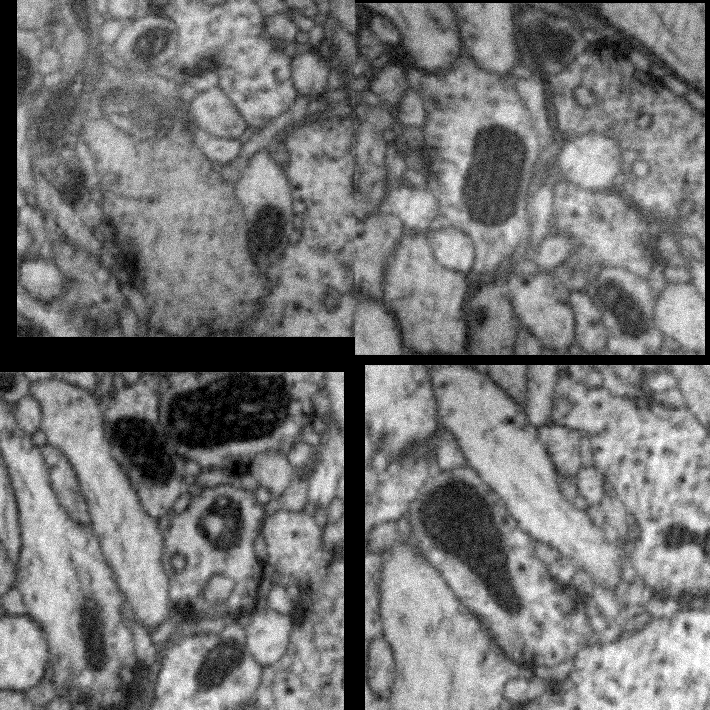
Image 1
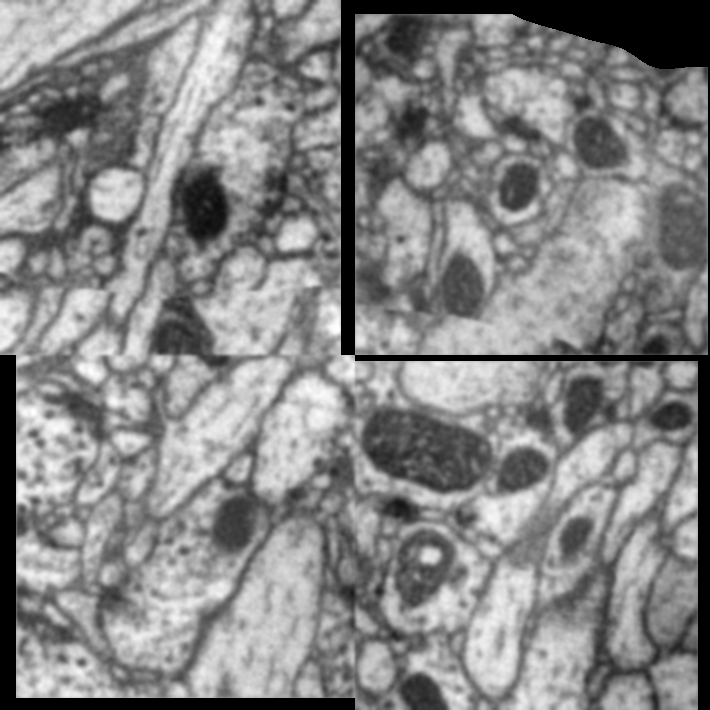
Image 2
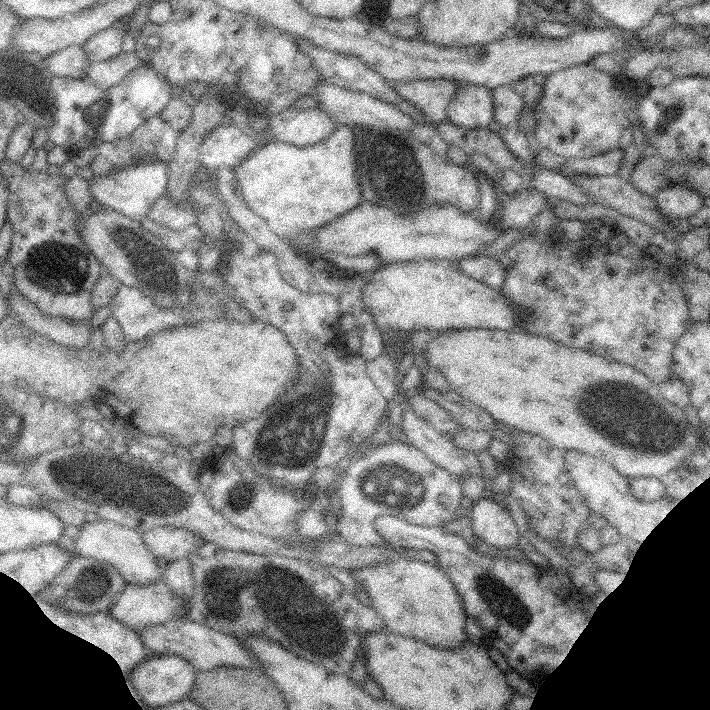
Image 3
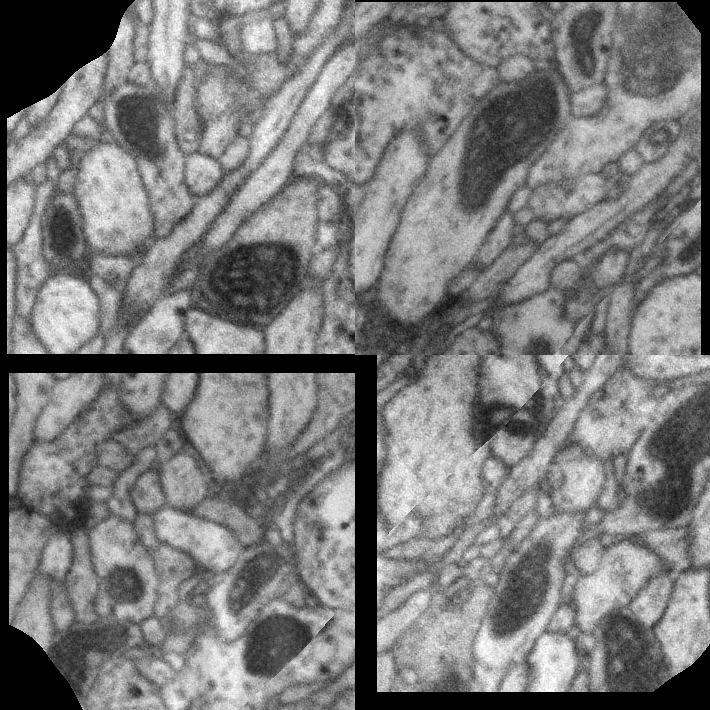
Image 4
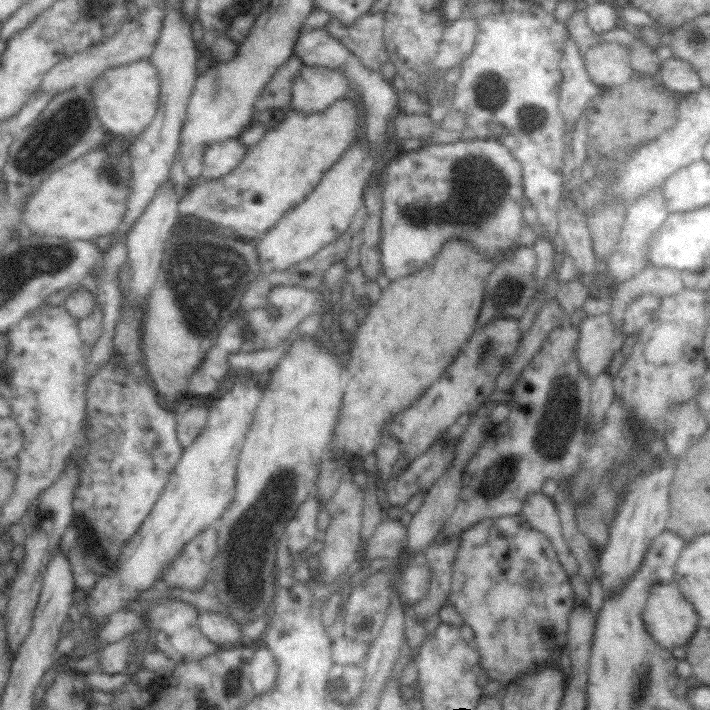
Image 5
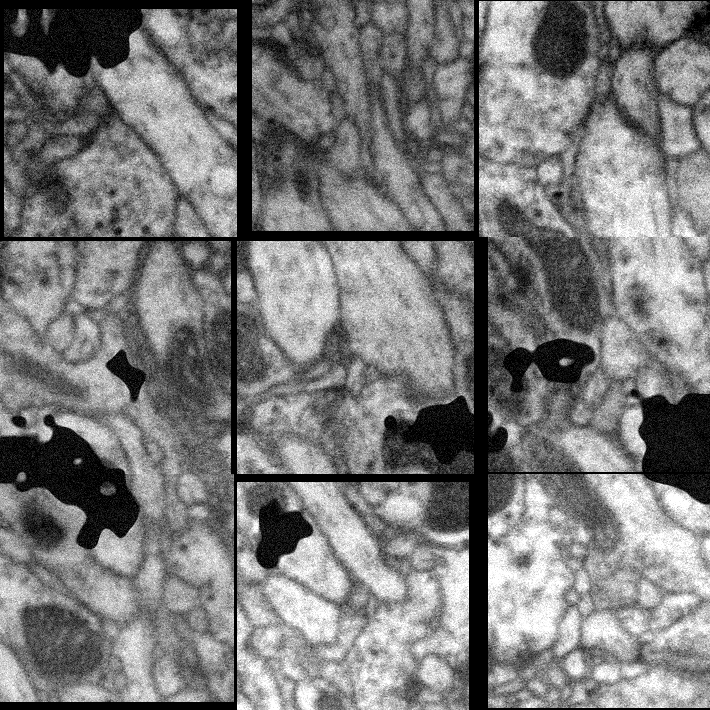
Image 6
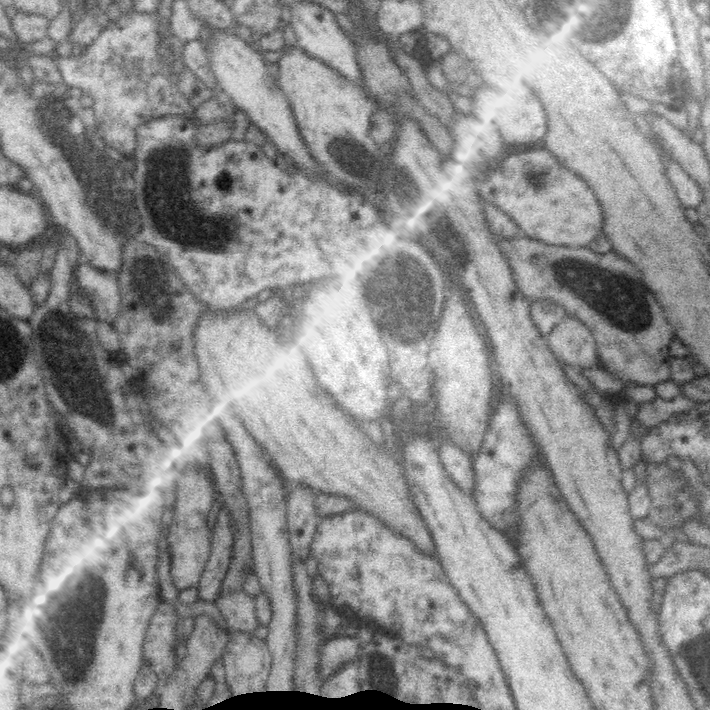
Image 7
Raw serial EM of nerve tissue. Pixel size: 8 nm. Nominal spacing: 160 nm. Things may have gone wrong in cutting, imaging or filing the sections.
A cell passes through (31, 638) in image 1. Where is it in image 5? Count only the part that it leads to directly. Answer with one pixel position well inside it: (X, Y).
(670, 619)

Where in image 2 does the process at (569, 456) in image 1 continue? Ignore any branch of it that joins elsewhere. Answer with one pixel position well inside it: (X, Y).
(128, 444)

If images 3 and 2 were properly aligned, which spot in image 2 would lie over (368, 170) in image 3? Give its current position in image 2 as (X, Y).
(198, 336)

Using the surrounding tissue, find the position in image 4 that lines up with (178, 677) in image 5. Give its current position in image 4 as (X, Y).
(550, 20)

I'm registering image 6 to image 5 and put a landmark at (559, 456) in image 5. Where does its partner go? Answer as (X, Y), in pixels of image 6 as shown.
(566, 225)

